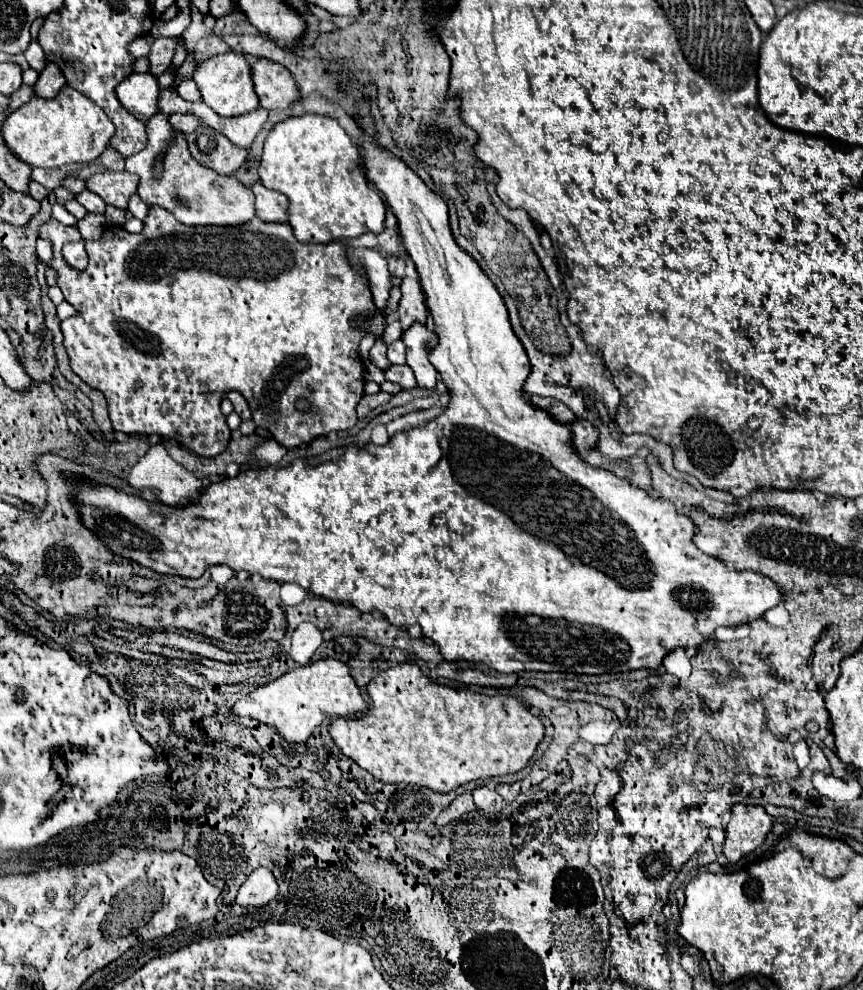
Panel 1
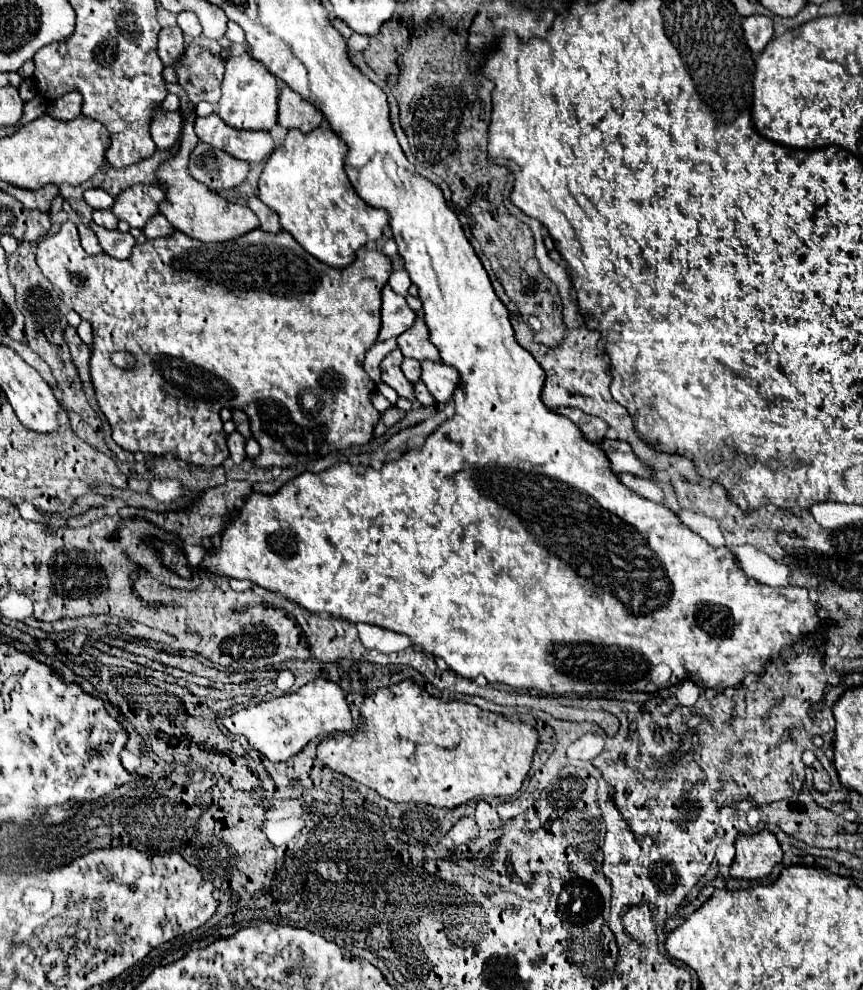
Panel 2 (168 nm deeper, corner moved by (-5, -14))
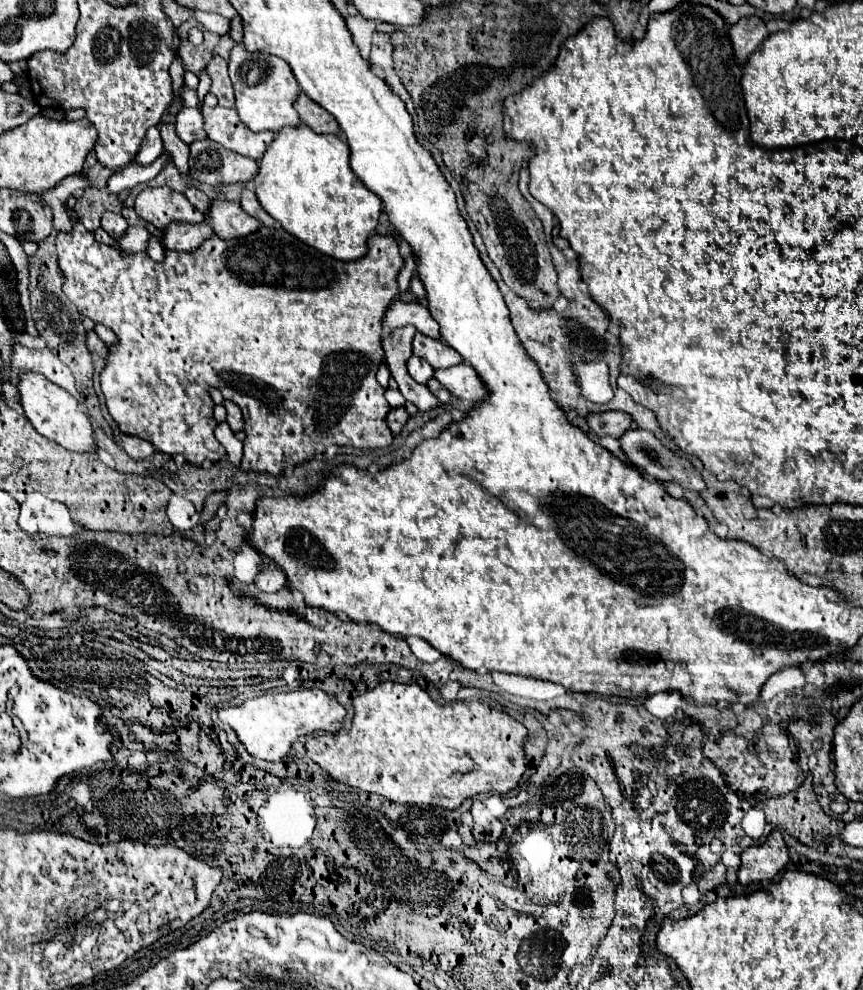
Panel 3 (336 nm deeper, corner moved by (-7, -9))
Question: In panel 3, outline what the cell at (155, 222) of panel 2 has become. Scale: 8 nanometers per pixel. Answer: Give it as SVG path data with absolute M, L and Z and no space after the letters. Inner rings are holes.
M173 221L161 233L163 233L165 249L173 249L173 251L197 249L197 245L201 245L201 241L205 241L213 235L209 225L203 225L203 223L193 225L193 223L181 223L181 221Z

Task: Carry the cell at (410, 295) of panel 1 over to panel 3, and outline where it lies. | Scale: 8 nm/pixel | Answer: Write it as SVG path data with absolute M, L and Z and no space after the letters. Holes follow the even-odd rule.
M415 333L415 339L413 339L413 353L423 357L431 367L435 369L445 369L445 367L453 367L457 363L461 363L461 355L447 347L441 339L433 339L433 337L427 337L423 333Z

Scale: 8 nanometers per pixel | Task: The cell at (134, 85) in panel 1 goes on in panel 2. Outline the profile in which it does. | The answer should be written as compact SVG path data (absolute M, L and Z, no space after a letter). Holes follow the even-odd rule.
M157 106L153 120L151 120L151 138L159 150L169 150L175 144L179 144L183 128L181 112L161 112L161 106Z

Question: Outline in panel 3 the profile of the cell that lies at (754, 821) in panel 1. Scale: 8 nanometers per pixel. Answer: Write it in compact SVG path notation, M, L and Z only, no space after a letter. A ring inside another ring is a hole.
M773 829L765 843L749 845L741 853L741 867L737 871L739 883L747 885L753 881L773 879L789 861L787 845L777 829Z

